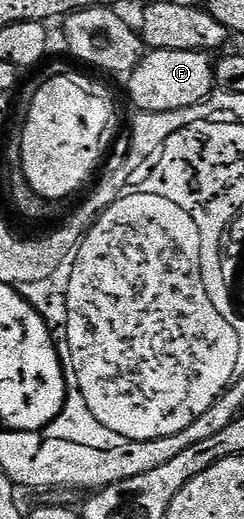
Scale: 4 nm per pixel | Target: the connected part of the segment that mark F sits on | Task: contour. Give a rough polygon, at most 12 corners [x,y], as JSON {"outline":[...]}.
{"outline":[[150,50],[126,78],[140,113],[212,96],[206,52]]}

